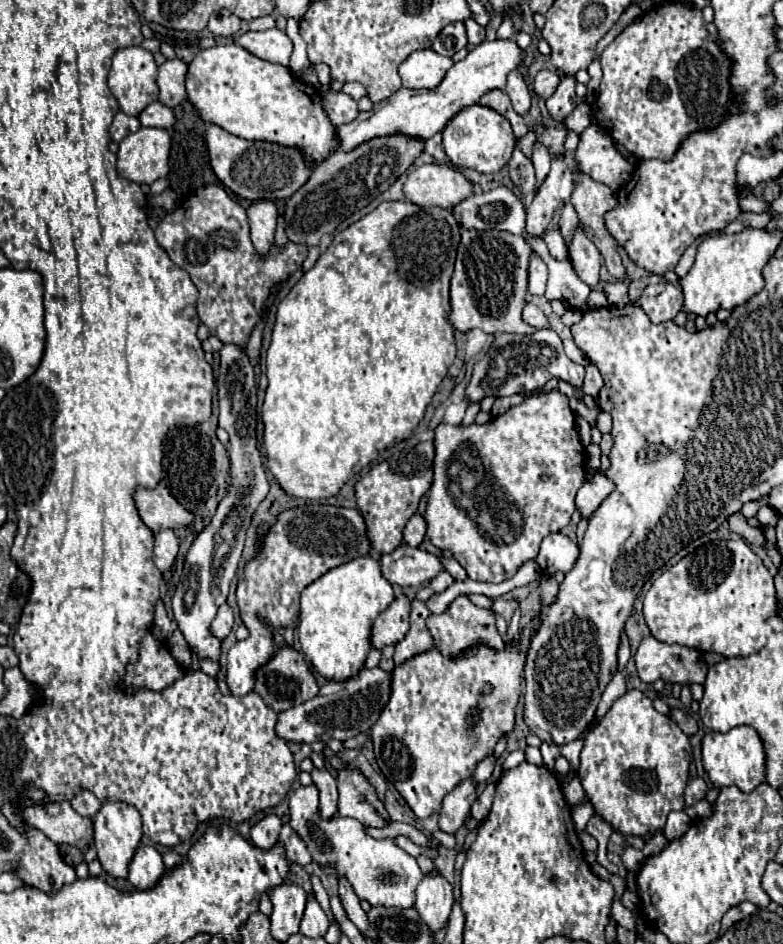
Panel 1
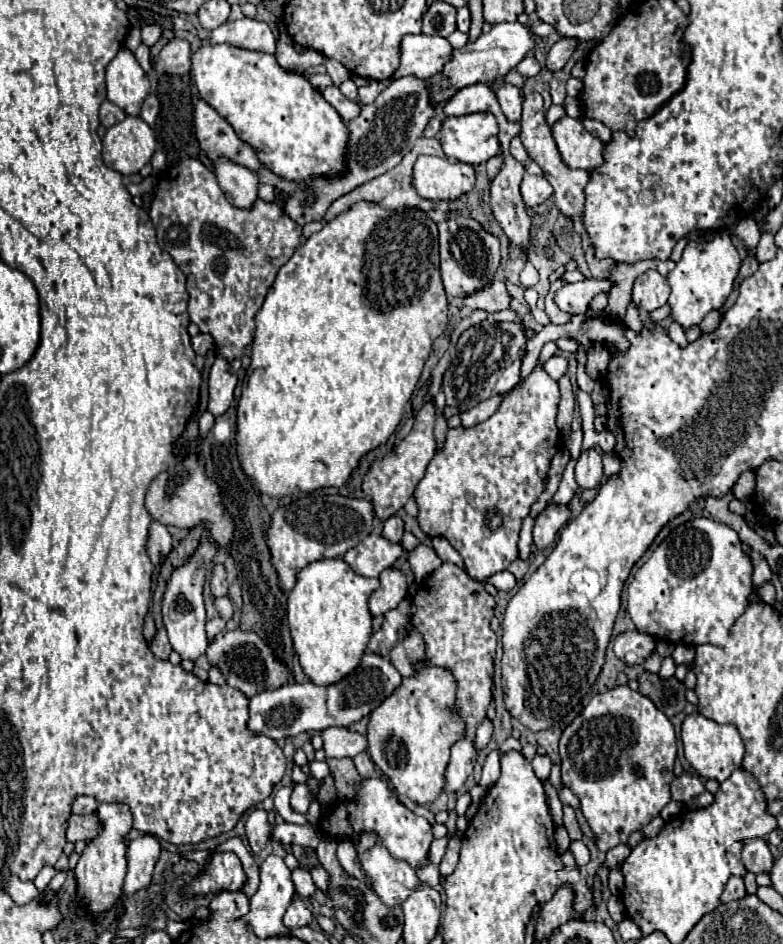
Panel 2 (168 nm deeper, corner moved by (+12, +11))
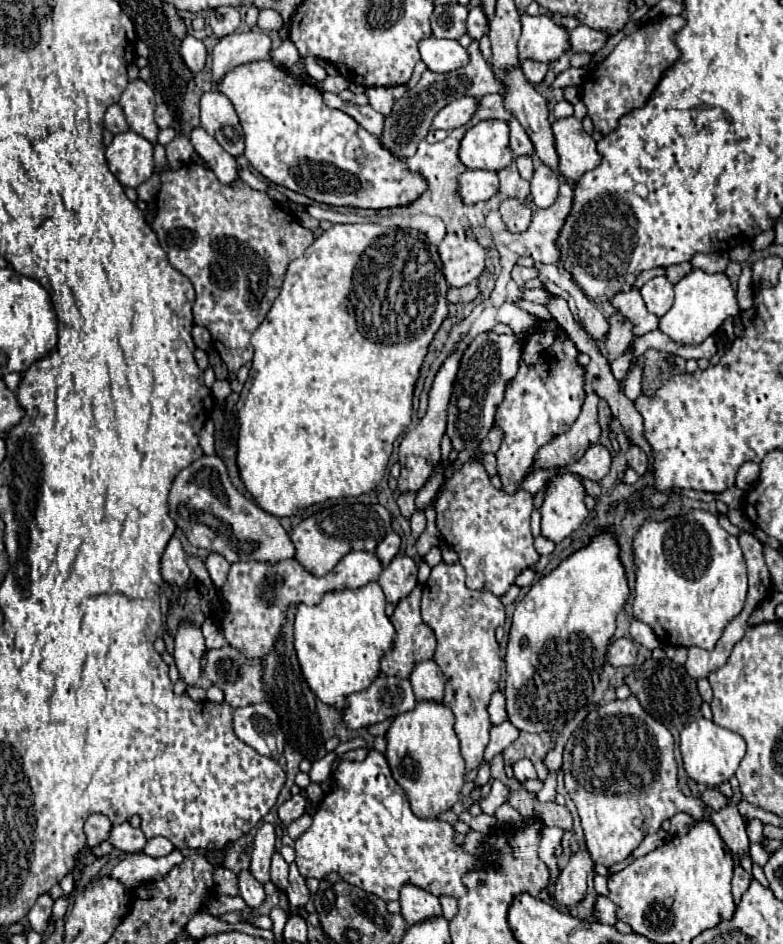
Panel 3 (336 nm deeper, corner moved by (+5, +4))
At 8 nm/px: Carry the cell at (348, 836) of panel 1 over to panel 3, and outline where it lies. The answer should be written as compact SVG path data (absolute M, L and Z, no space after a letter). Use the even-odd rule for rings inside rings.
M415 885L403 887L399 903L401 903L401 915L407 921L407 925L415 925L415 923L441 915L439 897L431 895L429 891L423 891L421 887L415 887Z

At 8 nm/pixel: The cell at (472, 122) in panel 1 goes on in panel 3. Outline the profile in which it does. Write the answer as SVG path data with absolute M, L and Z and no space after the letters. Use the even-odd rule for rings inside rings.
M501 119L479 121L463 137L461 163L467 169L501 171L513 161L513 151L509 147L509 125Z

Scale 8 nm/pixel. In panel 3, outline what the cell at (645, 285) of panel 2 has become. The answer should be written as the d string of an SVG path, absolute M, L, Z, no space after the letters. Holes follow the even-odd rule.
M653 277L647 281L641 287L641 295L647 309L657 317L663 317L673 305L673 285L667 281L667 277Z

